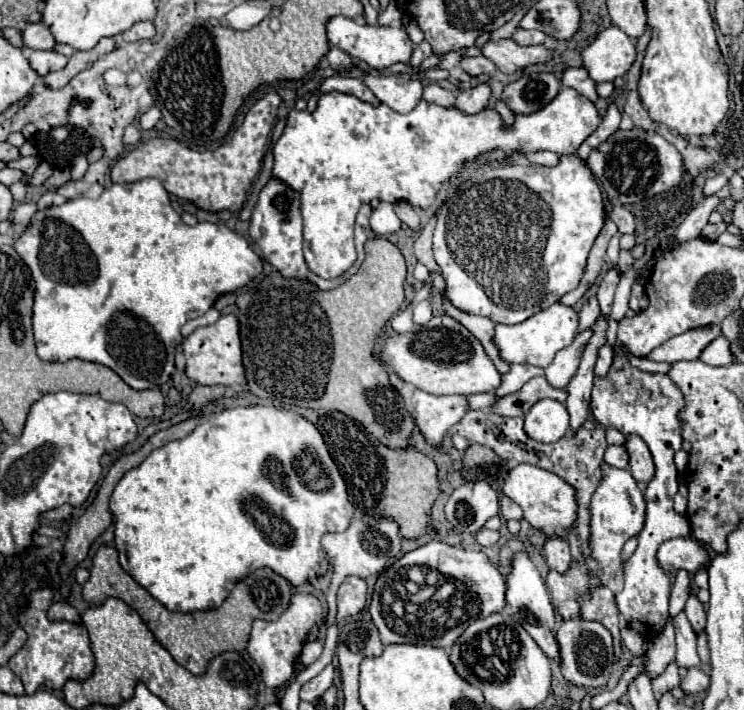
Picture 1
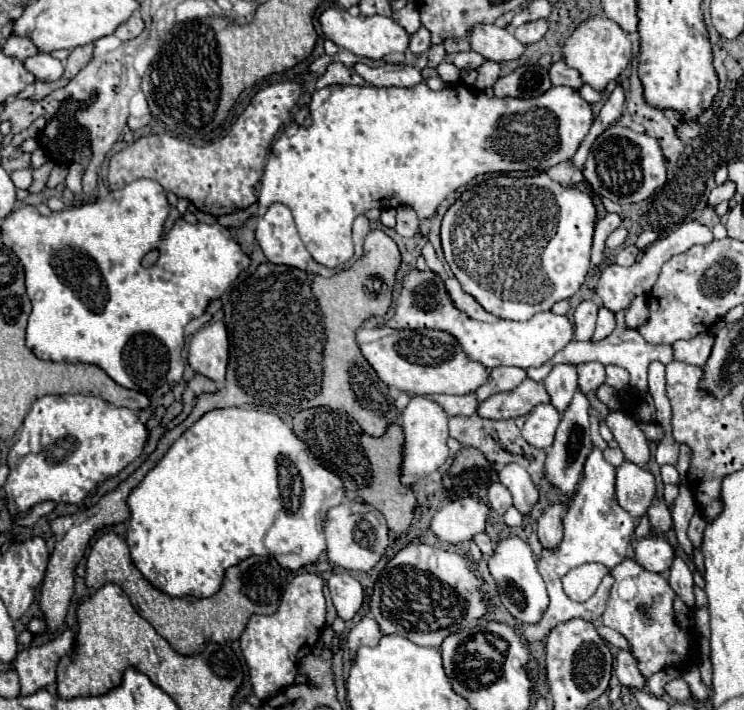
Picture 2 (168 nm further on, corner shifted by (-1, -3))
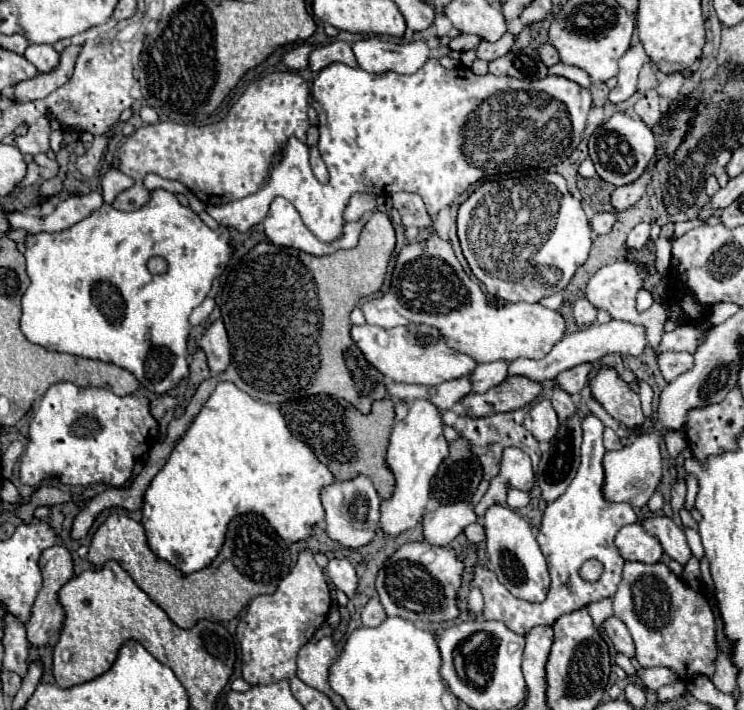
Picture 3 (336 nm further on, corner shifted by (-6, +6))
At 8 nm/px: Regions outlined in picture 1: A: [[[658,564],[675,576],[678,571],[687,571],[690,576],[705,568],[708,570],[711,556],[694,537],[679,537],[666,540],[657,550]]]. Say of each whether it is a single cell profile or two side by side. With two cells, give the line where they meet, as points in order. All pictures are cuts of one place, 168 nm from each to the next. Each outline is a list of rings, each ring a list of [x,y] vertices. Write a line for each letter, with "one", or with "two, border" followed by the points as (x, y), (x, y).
A: one

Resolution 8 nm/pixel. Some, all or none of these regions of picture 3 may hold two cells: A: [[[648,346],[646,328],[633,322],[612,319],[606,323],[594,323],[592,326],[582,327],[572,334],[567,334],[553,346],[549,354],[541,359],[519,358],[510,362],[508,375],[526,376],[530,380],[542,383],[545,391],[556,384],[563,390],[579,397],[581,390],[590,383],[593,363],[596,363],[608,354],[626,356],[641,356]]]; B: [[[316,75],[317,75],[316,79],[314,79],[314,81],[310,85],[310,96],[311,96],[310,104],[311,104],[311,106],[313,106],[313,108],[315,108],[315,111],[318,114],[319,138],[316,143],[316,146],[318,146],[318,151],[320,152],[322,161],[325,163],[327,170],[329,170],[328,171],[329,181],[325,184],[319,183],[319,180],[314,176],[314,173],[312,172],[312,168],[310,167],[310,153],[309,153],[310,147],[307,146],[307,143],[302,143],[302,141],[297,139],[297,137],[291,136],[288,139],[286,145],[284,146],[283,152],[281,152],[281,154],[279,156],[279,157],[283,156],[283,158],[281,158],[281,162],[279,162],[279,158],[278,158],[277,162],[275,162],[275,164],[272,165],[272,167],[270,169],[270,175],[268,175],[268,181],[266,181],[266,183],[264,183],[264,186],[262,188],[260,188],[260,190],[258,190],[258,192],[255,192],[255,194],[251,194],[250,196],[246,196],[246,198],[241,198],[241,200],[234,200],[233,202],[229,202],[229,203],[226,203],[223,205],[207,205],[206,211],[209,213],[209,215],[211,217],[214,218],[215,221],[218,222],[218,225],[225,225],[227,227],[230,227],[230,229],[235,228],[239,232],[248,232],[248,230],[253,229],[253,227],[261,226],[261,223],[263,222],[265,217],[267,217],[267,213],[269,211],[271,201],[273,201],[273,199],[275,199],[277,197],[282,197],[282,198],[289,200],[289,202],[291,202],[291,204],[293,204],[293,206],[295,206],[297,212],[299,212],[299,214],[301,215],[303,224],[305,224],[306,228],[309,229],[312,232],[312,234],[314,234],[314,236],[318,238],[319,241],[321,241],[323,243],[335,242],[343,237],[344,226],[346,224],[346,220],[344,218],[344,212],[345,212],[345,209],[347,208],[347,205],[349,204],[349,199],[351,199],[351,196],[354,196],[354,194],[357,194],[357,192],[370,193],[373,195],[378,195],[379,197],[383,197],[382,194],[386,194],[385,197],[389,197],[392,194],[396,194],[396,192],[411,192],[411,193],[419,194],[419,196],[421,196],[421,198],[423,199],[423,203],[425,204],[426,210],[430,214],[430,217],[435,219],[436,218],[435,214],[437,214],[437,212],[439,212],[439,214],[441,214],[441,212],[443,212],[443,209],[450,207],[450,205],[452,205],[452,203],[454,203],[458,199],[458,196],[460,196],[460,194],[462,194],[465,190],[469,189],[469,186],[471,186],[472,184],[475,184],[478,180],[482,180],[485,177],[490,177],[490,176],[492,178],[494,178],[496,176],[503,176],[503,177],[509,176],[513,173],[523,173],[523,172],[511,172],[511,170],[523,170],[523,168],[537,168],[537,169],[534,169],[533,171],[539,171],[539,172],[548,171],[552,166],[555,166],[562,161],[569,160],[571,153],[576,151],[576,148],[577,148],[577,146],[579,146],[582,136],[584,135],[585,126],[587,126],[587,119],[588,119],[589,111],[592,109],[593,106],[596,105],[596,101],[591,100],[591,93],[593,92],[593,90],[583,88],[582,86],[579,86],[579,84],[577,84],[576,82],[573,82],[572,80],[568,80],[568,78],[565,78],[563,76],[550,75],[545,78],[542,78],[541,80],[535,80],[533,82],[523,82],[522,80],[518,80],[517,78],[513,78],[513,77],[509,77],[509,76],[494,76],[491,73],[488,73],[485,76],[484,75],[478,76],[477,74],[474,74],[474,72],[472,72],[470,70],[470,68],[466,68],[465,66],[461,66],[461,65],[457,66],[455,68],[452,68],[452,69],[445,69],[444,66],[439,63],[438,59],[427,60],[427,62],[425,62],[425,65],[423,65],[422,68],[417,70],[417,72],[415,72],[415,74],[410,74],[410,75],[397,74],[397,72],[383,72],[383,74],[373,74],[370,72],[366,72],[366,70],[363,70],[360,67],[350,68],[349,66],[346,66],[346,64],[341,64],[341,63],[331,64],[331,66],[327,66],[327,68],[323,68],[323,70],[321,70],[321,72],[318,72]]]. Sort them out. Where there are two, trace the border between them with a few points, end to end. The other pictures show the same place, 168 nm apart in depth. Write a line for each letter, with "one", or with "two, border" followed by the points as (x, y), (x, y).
A: two, border (592, 363), (579, 363), (542, 383)
B: one

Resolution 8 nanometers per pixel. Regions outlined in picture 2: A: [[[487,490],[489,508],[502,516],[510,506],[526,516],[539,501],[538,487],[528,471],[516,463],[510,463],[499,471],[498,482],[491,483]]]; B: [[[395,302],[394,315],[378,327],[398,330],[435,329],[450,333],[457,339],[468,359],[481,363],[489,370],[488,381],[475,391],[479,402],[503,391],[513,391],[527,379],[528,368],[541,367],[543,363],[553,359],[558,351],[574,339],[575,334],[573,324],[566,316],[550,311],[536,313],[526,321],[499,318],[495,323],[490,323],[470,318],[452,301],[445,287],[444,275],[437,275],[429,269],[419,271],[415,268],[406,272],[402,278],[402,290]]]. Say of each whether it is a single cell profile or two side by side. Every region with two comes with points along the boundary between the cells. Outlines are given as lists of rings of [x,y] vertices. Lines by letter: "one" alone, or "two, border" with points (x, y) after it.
A: two, border (498, 482), (510, 492), (513, 505)
B: two, border (489, 370), (499, 365), (513, 365), (525, 370)

